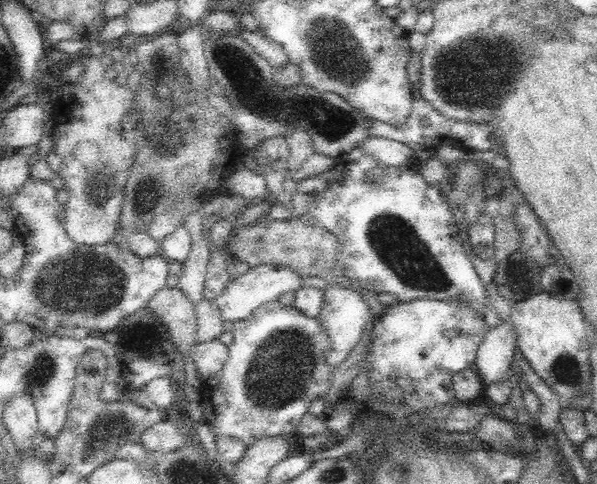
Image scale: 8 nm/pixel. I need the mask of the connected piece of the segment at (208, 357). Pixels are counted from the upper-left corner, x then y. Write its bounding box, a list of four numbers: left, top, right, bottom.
[190,338,228,381]

